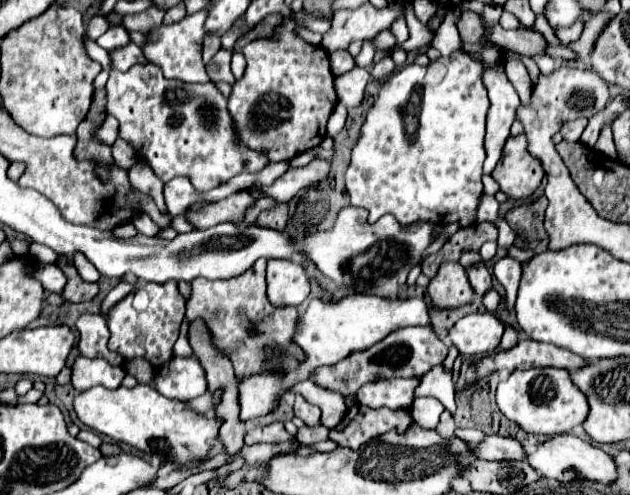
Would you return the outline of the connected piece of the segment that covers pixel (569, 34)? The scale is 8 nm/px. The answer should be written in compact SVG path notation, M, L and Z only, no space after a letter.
M575 23L575 25L573 25L573 27L569 27L569 29L555 31L555 35L561 39L561 43L571 43L571 41L575 41L575 39L579 37L581 29L583 29L583 23Z

